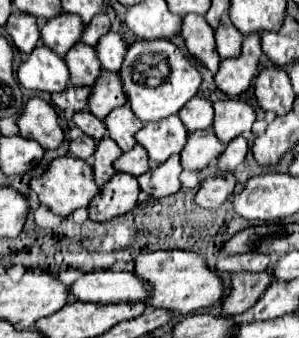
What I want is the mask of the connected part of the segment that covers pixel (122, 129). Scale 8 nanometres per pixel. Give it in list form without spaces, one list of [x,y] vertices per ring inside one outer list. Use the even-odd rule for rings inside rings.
[[[128,104],[112,110],[106,120],[104,120],[106,128],[108,128],[108,136],[124,150],[132,150],[136,146],[136,138],[134,134],[144,126],[142,120],[138,120],[134,116],[134,112],[128,108]]]

